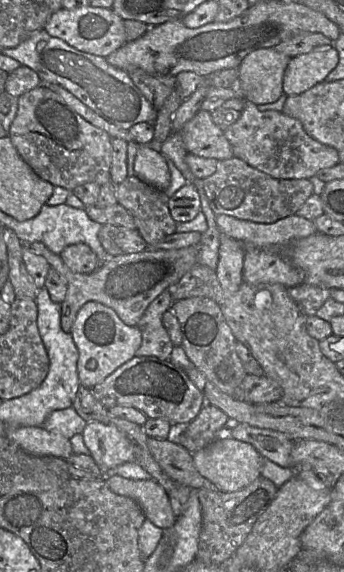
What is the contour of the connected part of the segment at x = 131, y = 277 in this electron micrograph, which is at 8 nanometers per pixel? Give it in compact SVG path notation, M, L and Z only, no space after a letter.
M33 242L29 247L34 253L43 256L67 283L67 294L61 303L61 328L66 333L71 333L79 310L89 301L110 307L126 325L137 326L150 303L164 290L178 283L193 266L199 263L197 246L171 250L145 250L114 255L93 273L83 274L72 271L58 254L50 251L42 242Z

